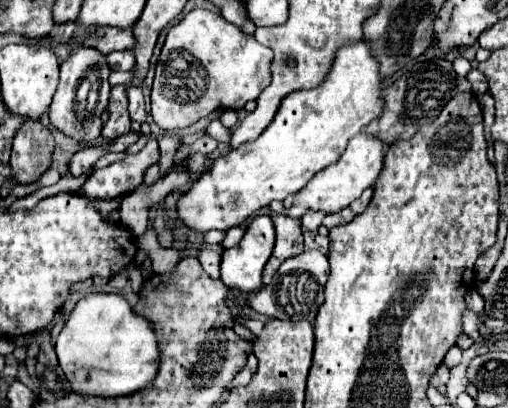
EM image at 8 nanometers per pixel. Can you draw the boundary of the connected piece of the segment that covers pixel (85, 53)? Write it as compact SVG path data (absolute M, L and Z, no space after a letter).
M80 29L76 31L76 35L70 39L70 43L74 45L74 51L70 55L70 59L66 63L60 65L60 85L58 85L58 91L54 95L54 101L50 105L50 125L58 131L62 131L66 137L72 137L74 141L92 141L96 137L100 137L100 131L102 131L102 119L100 115L104 113L106 105L108 105L108 97L110 97L110 83L108 83L108 75L110 75L110 69L106 65L106 57L96 51L96 49L90 49L90 47L84 47L80 41L84 41L88 35L92 35L96 29Z

